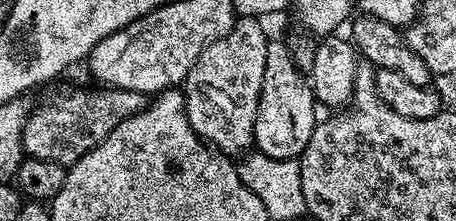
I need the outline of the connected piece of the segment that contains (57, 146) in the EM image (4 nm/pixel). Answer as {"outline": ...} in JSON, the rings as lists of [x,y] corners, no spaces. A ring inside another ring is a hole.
{"outline":[[[108,86],[93,88],[61,88],[34,107],[23,130],[26,157],[64,166],[74,164],[83,158],[83,154],[99,146],[99,142],[103,142],[103,138],[107,138],[107,134],[111,134],[119,122],[143,110],[147,103],[146,93],[143,92]]]}

